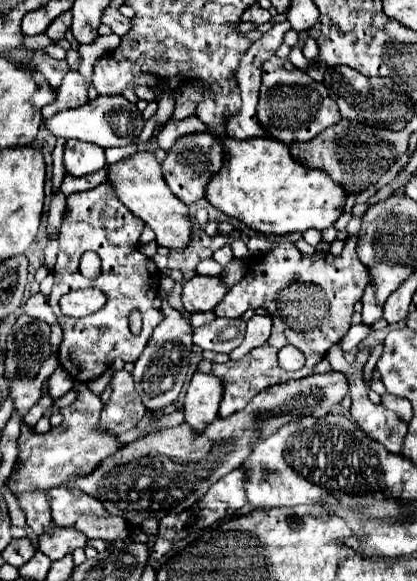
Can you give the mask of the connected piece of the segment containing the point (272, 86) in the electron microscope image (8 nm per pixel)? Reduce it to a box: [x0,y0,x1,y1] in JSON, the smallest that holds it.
[258,55,340,143]

